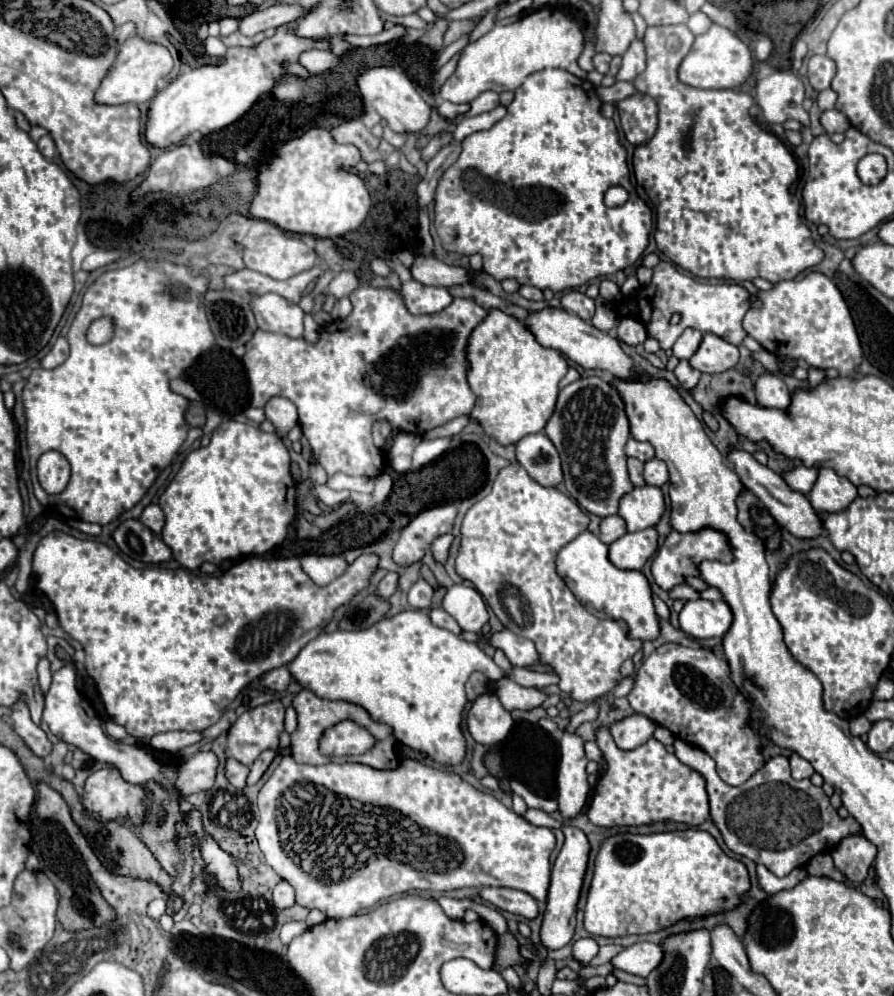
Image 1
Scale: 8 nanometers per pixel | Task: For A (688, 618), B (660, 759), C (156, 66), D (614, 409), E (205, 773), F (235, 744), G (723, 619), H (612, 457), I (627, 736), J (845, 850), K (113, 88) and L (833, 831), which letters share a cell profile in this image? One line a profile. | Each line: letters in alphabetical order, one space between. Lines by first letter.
A G
B
C K
D H
E
F
I
J
L

